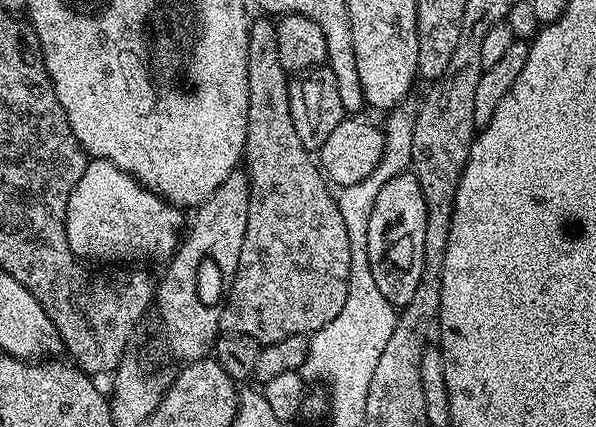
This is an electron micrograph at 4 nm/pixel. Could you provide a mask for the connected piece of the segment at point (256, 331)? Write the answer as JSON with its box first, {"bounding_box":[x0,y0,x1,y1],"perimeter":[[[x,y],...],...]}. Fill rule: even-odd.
{"bounding_box":[221,18,349,345],"perimeter":[[[270,18],[250,20],[249,29],[249,125],[247,126],[247,136],[243,146],[242,162],[245,164],[247,180],[249,181],[249,221],[245,221],[245,245],[241,245],[241,261],[237,261],[231,283],[231,296],[227,299],[227,308],[224,306],[221,311],[222,318],[231,322],[230,330],[236,335],[248,335],[257,340],[260,345],[285,341],[285,337],[304,337],[319,331],[337,313],[341,313],[341,308],[345,306],[345,297],[349,289],[349,233],[345,229],[345,221],[341,221],[341,209],[329,186],[318,162],[313,158],[312,152],[301,145],[301,137],[297,137],[297,129],[293,129],[293,117],[289,113],[289,73],[281,65],[281,53],[277,53],[277,29],[275,23]]]}

